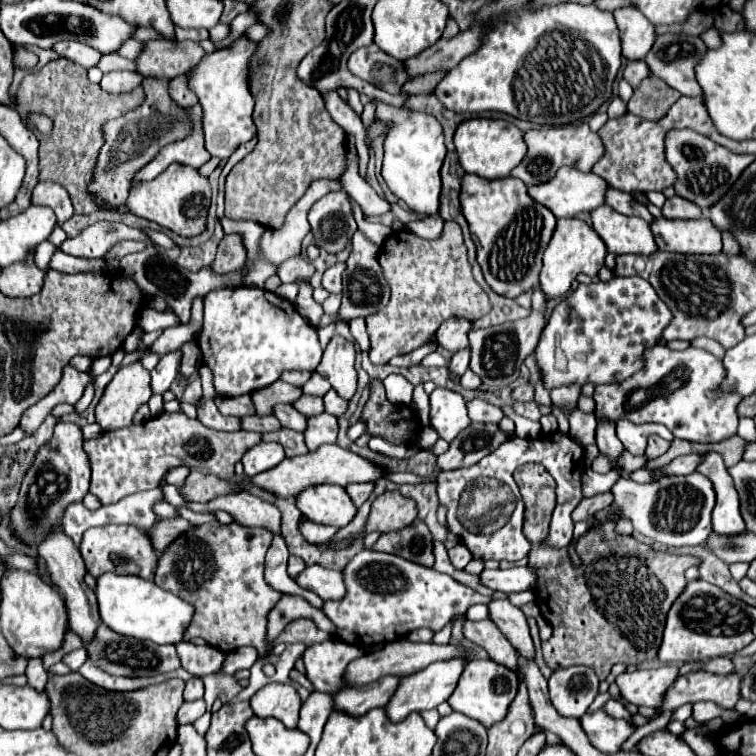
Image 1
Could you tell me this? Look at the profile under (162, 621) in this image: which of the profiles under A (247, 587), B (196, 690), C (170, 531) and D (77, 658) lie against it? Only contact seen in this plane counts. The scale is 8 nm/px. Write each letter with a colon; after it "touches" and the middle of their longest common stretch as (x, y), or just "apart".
A: touches (180, 598)
B: apart
C: apart
D: apart

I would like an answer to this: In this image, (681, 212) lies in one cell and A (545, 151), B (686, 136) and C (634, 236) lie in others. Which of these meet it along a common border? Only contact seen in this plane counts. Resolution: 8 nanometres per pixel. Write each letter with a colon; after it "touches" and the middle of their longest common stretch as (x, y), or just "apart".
A: apart
B: touches (691, 201)
C: apart

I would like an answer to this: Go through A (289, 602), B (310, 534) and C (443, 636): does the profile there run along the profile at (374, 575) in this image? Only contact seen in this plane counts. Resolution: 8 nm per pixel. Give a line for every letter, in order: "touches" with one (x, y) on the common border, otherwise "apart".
A: touches (331, 621)
B: apart
C: touches (450, 620)

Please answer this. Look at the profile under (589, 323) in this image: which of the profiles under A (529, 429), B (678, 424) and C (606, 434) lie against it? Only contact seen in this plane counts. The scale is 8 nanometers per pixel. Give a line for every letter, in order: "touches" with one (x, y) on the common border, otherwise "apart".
A: apart
B: touches (633, 372)
C: apart

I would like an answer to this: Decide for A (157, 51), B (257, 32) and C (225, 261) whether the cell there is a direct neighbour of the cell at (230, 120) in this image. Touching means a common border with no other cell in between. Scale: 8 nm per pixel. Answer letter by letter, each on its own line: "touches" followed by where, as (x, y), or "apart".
A: touches (198, 63)
B: touches (248, 39)
C: apart

